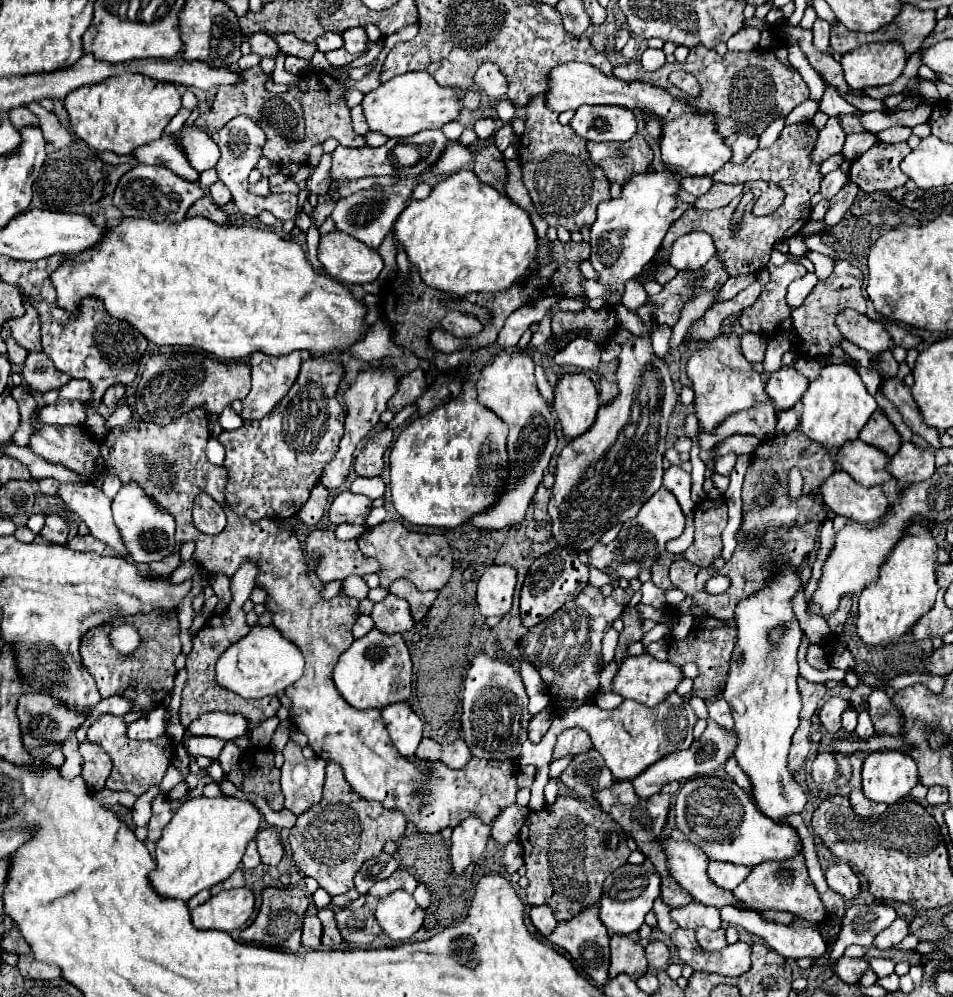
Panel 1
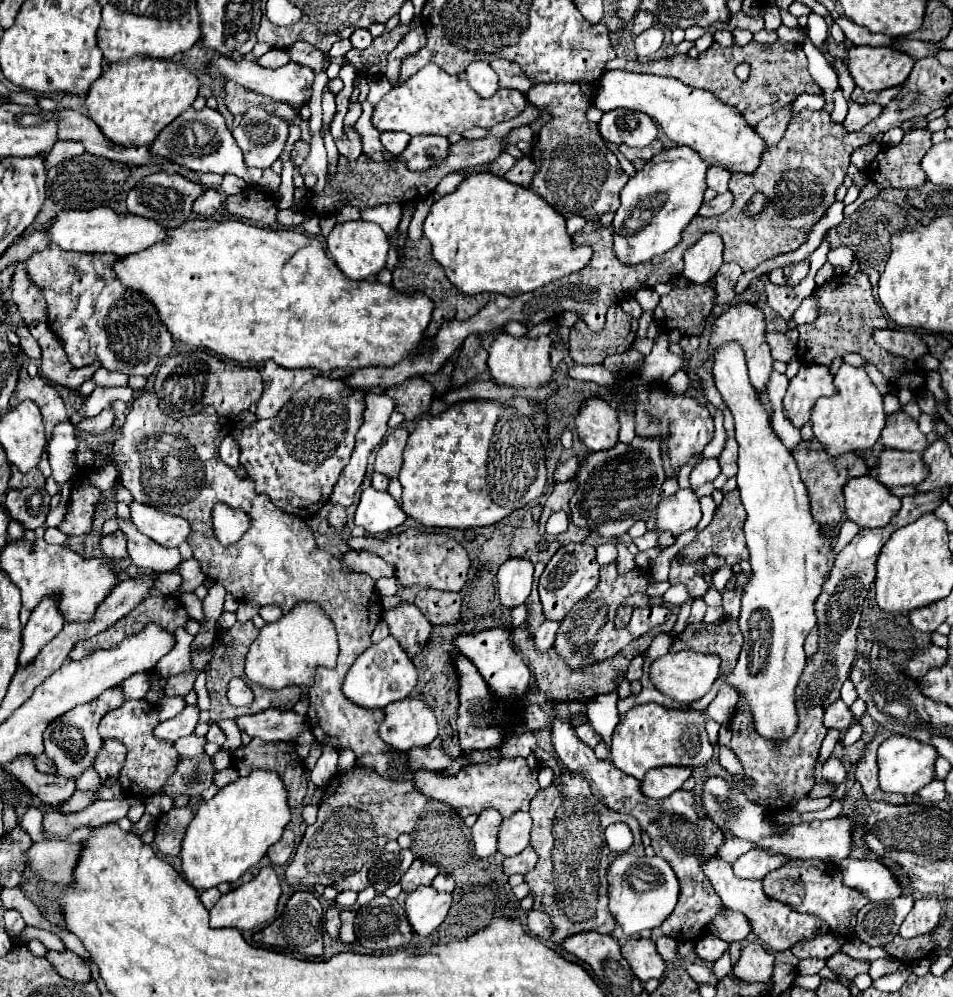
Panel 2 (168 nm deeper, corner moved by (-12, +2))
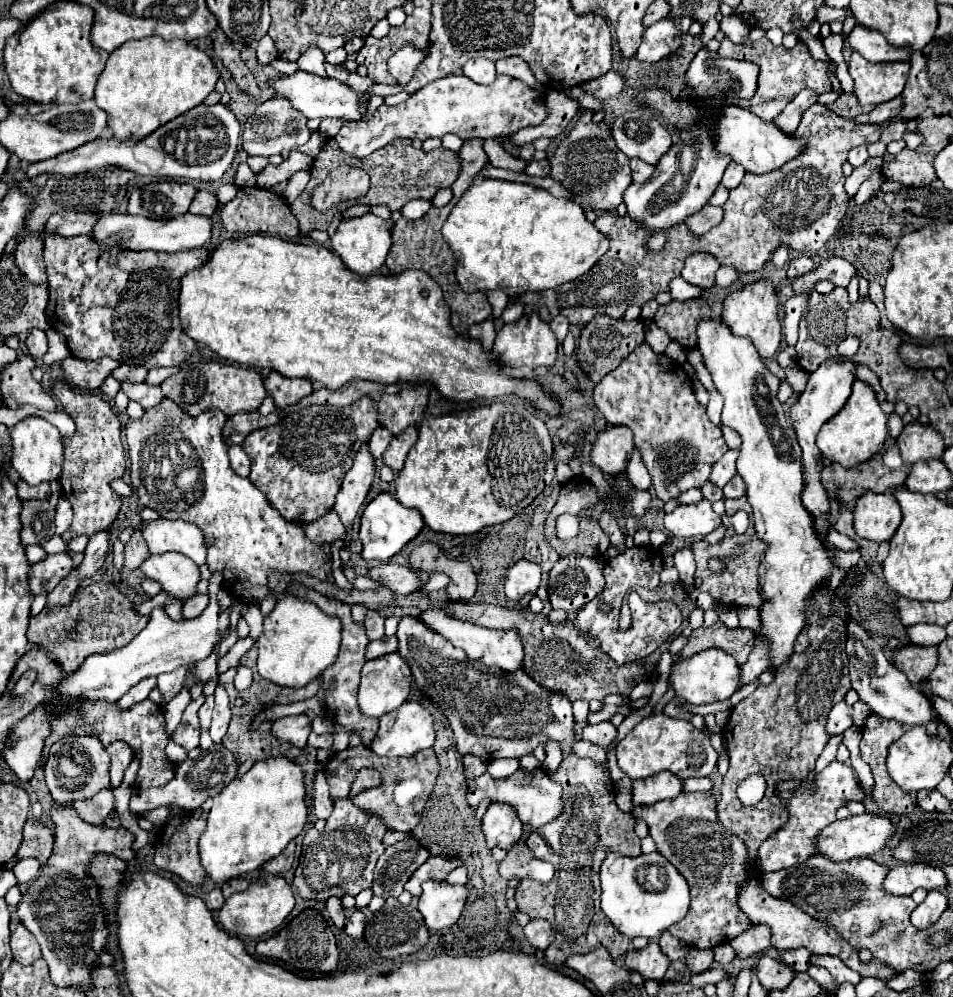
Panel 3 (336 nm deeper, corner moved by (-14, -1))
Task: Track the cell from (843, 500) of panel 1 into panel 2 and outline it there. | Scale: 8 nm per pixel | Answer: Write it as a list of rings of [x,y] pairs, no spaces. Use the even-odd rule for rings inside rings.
[[[872,475],[848,481],[844,497],[846,515],[858,527],[884,527],[900,511],[900,499]]]

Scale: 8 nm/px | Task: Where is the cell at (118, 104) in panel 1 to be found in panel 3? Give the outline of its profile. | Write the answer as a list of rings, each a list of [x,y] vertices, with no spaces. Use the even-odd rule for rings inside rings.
[[[154,36],[126,42],[110,54],[98,78],[94,100],[106,112],[108,128],[118,140],[138,142],[162,124],[198,106],[214,90],[216,80],[218,72],[202,50],[184,40],[164,42]]]

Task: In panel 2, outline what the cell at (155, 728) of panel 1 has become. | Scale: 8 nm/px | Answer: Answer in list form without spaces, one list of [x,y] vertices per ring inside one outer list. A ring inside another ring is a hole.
[[[188,705],[180,715],[172,717],[172,719],[168,719],[168,721],[162,721],[162,723],[156,727],[156,737],[174,743],[174,741],[178,741],[180,737],[192,735],[192,733],[194,733],[194,727],[196,727],[196,723],[198,723],[198,715],[200,715],[200,709]]]

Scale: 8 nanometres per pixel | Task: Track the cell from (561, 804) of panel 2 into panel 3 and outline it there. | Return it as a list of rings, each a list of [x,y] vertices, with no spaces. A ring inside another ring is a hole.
[[[566,756],[560,762],[558,770],[550,778],[562,786],[564,810],[552,820],[552,824],[544,824],[534,834],[530,834],[526,844],[534,852],[536,858],[540,858],[544,862],[550,862],[554,866],[556,874],[554,874],[550,884],[538,884],[536,880],[522,880],[518,884],[516,896],[514,896],[516,902],[518,902],[518,910],[526,912],[530,918],[544,918],[544,920],[548,920],[552,924],[552,928],[556,932],[556,940],[544,952],[546,960],[550,964],[560,968],[570,954],[580,954],[580,952],[584,954],[584,952],[594,950],[596,946],[608,948],[610,956],[616,960],[618,956],[628,952],[630,938],[622,936],[610,924],[610,920],[606,920],[606,914],[600,908],[600,864],[602,864],[602,860],[604,860],[608,850],[616,850],[616,852],[626,854],[626,856],[642,854],[640,838],[634,832],[636,820],[632,818],[630,812],[622,812],[616,806],[614,796],[606,788],[606,784],[608,784],[606,772],[600,766],[596,766],[592,760],[582,760],[582,758],[576,758],[576,756]]]

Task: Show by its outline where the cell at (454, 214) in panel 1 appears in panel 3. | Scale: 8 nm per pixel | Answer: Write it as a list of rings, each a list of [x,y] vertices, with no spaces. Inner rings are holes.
[[[478,180],[462,194],[442,226],[442,236],[456,258],[456,280],[466,292],[502,290],[508,296],[556,288],[586,274],[608,250],[608,240],[584,218],[584,210],[566,198],[554,198],[542,188],[504,180]]]

